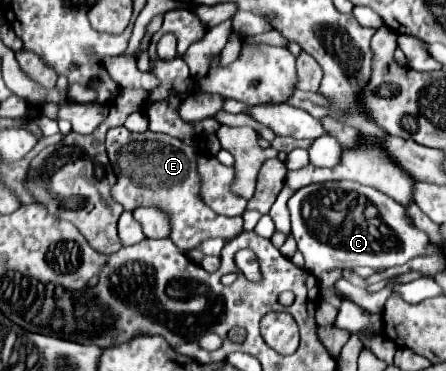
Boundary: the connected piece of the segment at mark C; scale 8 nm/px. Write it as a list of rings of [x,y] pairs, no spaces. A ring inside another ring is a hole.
[[[323,182],[323,184],[311,184],[301,190],[297,190],[289,202],[291,212],[291,234],[297,240],[299,252],[305,256],[305,268],[319,276],[325,270],[351,270],[357,266],[371,266],[371,268],[391,268],[407,264],[409,260],[417,256],[425,256],[425,250],[429,246],[427,232],[419,230],[407,210],[395,202],[391,196],[385,196],[383,192],[363,186],[357,182]]]

